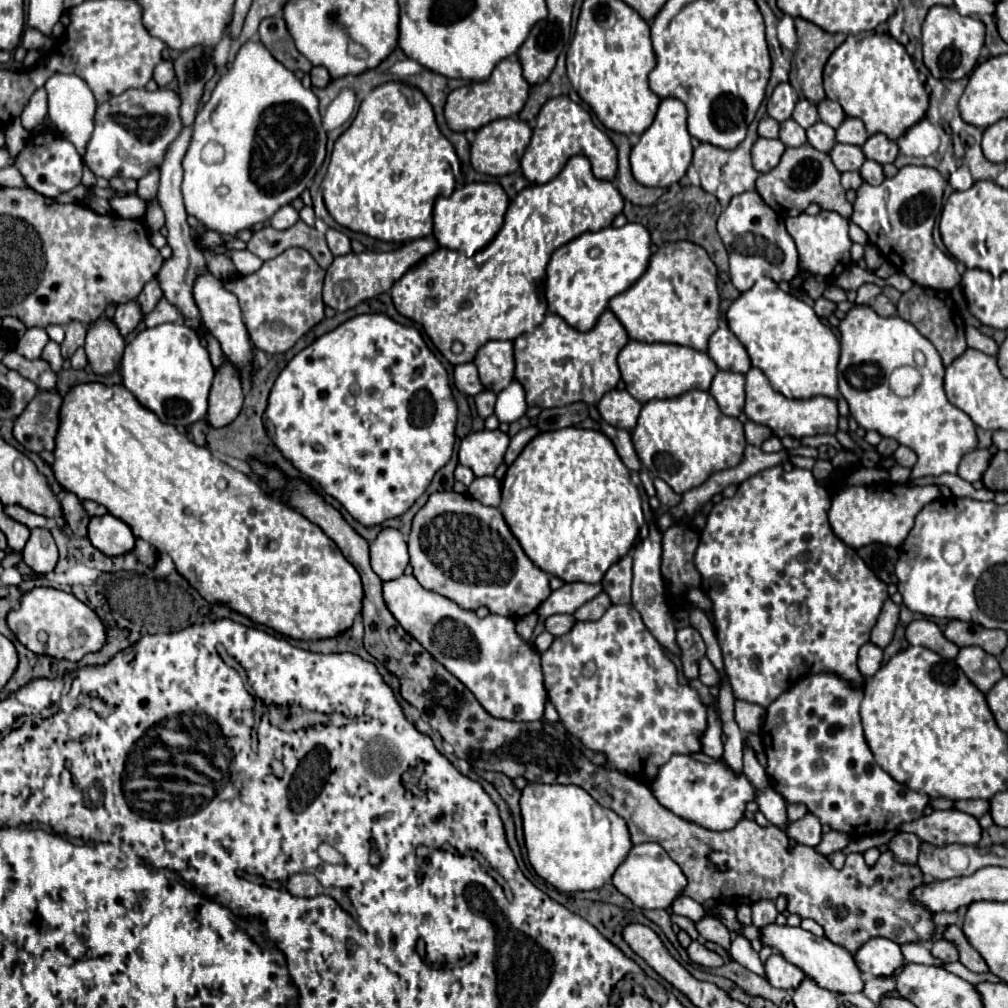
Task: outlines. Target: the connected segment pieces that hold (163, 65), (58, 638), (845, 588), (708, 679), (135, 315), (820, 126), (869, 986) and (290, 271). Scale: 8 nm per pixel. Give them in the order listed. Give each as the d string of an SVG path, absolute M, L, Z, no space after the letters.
M162 60L156 68L154 68L154 80L160 88L166 88L172 80L174 80L174 68L170 60Z
M34 588L24 594L20 608L8 614L8 626L16 638L34 654L78 662L90 652L100 652L108 644L108 628L98 614L74 594L54 588Z
M774 466L774 468L762 470L760 474L744 480L732 498L724 498L722 502L714 504L712 512L708 514L706 526L700 532L700 546L696 550L694 564L696 564L698 572L702 574L702 590L708 594L708 598L714 604L714 622L718 626L718 642L720 642L720 648L724 654L724 669L736 699L766 708L784 690L788 690L802 678L806 678L810 674L818 674L818 672L840 674L844 680L850 680L856 686L864 682L864 678L856 666L858 648L870 640L870 630L876 624L876 618L880 614L882 602L888 598L888 592L886 592L886 584L874 576L874 572L864 564L864 560L856 554L856 550L836 538L836 534L832 532L832 528L828 524L828 516L826 516L828 508L830 508L830 494L822 486L816 484L810 470L794 468L794 470L786 472L784 468Z
M704 656L698 660L698 668L700 668L700 680L706 684L706 686L712 686L712 684L718 684L720 676L716 672L716 668L710 664L710 660Z
M126 302L124 306L118 306L116 308L116 314L114 314L114 324L116 328L120 330L122 336L128 336L140 322L142 318L142 312L140 312L140 306L136 302Z
M816 122L814 126L810 126L806 130L806 136L808 136L808 142L820 150L820 152L830 152L832 146L836 144L836 138L834 138L834 128L824 124L824 122Z
M870 978L864 982L864 996L870 998L872 1002L878 1002L884 994L890 994L894 990L894 980L880 980L880 978Z
M288 248L280 256L266 260L260 270L226 280L224 288L238 298L254 346L266 354L276 354L290 350L324 318L324 274L326 272L304 248Z

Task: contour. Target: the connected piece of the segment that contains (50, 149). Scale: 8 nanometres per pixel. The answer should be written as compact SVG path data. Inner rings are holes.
M54 136L50 142L46 144L34 144L34 142L28 142L22 152L16 156L16 162L14 166L20 170L20 174L24 176L26 184L48 196L48 198L56 198L58 194L64 194L68 190L72 190L74 186L80 184L82 180L82 158L78 158L78 152L76 148L62 136Z

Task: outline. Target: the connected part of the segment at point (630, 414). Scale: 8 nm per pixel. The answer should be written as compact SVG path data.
M610 390L598 402L598 410L604 422L616 428L632 430L636 426L642 404L634 400L626 390Z

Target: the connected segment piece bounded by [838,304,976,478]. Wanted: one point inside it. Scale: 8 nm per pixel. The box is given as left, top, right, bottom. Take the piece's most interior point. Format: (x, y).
(872, 346)

